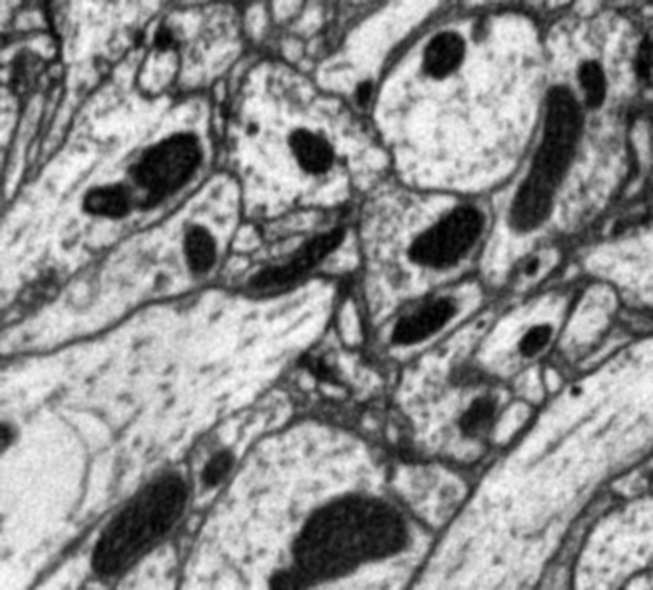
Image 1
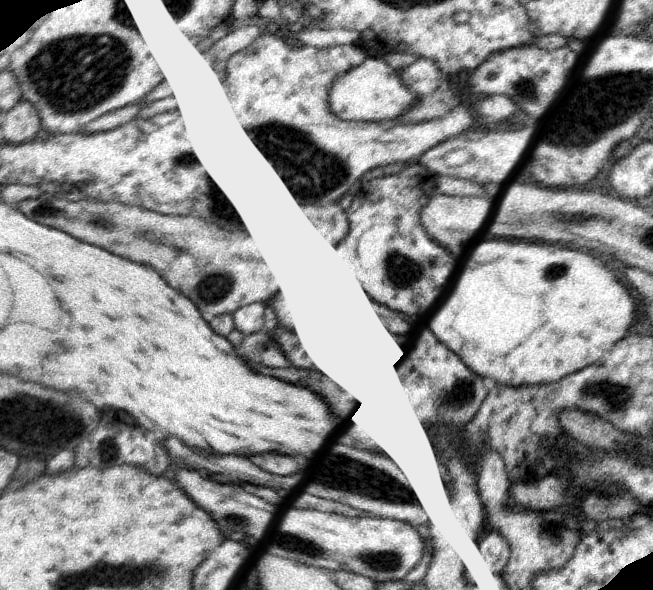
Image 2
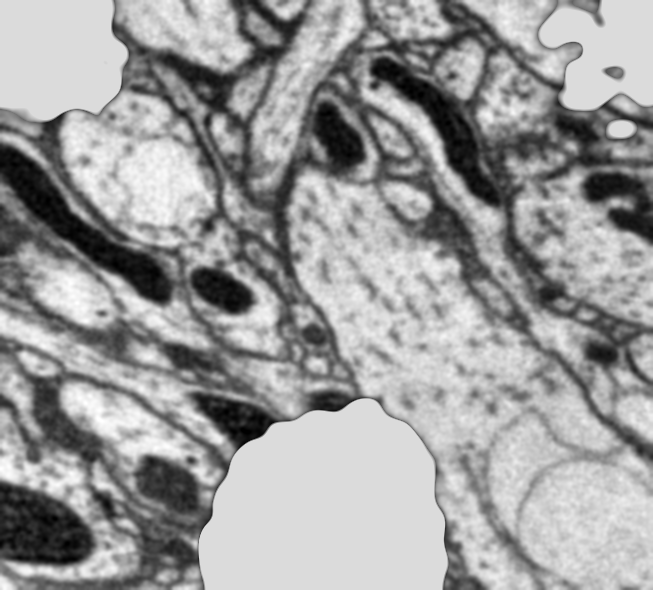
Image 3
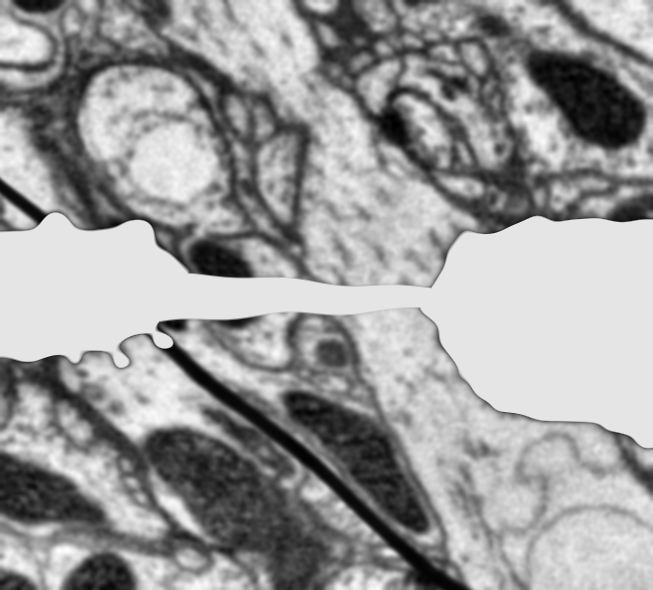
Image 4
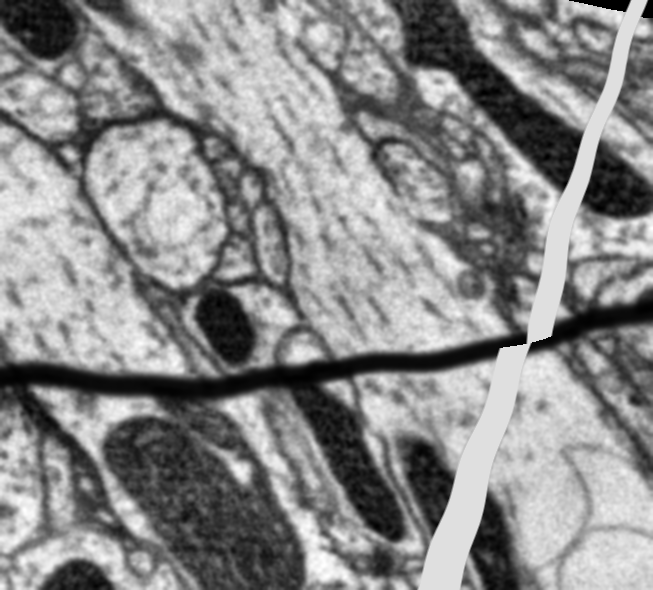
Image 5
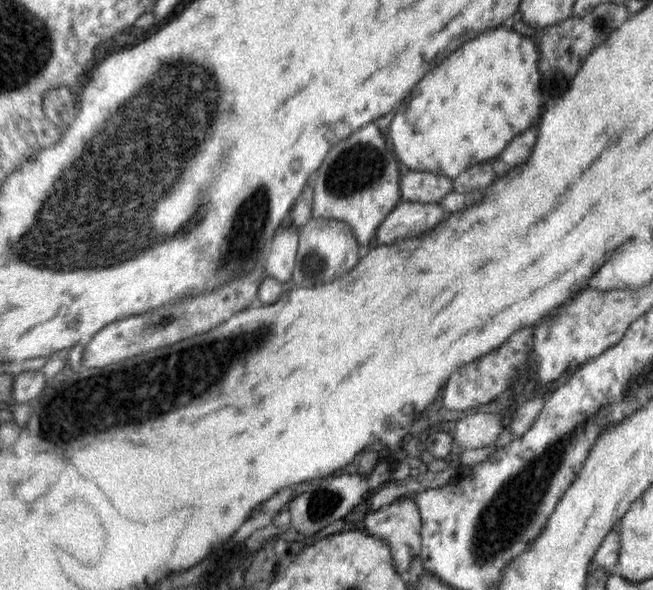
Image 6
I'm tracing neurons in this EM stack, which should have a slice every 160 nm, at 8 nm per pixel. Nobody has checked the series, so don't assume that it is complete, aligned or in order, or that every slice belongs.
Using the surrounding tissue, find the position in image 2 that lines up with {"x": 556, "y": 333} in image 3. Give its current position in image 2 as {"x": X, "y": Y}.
{"x": 83, "y": 424}

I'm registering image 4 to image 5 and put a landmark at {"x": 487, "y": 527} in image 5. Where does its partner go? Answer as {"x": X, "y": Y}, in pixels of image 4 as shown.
{"x": 466, "y": 507}

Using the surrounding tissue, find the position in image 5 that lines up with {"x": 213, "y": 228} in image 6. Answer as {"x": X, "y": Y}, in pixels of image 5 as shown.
{"x": 265, "y": 427}

